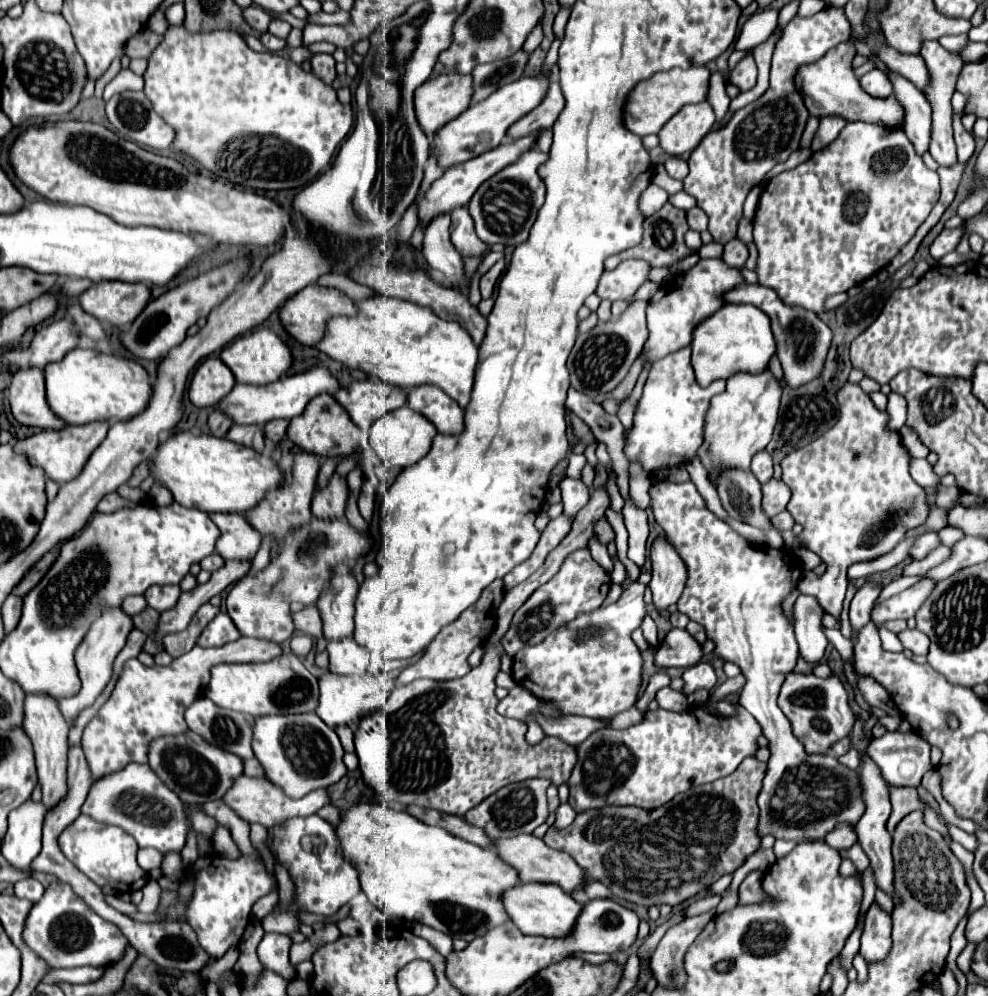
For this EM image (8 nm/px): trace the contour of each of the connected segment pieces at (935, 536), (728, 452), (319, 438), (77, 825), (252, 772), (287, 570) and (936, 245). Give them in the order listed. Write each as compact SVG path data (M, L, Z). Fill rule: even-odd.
M929 531L929 533L921 535L921 537L915 541L915 545L913 545L913 549L911 549L911 557L913 557L913 559L923 559L927 553L931 553L933 549L937 549L939 545L941 545L941 541L939 541L939 531Z
M769 369L759 375L741 371L741 375L731 375L727 379L727 389L711 399L711 409L705 423L705 441L697 451L709 475L713 475L713 469L717 467L749 469L751 457L765 449L771 441L779 419L781 391L783 387L779 379Z
M319 395L317 399L313 399L309 403L309 407L303 411L303 415L299 415L299 419L291 419L287 435L303 451L319 455L319 457L347 457L351 453L367 447L363 431L355 427L355 423L349 419L349 415L329 395Z
M79 815L59 835L59 847L63 855L99 887L109 885L117 893L133 893L133 891L143 889L143 885L149 881L147 871L143 871L137 865L135 839L129 833L121 831L121 827L97 823L95 819L89 819L89 815Z
M247 759L243 763L245 763L245 775L249 775L249 777L265 777L265 771L263 771L263 767L261 767L261 763L257 759Z
M315 517L309 525L297 529L297 533L293 533L287 541L289 543L285 545L281 557L271 559L269 567L259 575L239 579L227 595L227 613L243 637L267 639L275 643L289 639L293 635L289 603L317 603L321 591L329 581L331 567L335 563L355 561L371 545L371 539L367 535L359 535L347 521L319 521Z
M959 227L959 229L943 229L943 231L937 235L937 239L931 243L931 255L939 261L943 255L951 253L951 251L957 247L961 235L963 235L961 227Z

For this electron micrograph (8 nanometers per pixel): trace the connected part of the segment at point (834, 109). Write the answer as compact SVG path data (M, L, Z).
M839 43L835 49L831 49L825 57L821 57L817 63L801 67L795 79L795 85L799 93L803 91L805 105L813 117L827 117L837 115L847 121L865 121L865 123L877 123L885 127L901 127L905 123L905 111L901 111L901 103L897 103L895 95L887 99L877 99L865 93L853 73L853 61L855 51L851 51L849 43Z

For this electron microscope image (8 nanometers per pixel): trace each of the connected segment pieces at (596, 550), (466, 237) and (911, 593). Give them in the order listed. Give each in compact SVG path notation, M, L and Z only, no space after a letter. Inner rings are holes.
M593 537L593 539L589 539L589 549L591 549L593 559L595 559L603 569L607 569L607 571L611 573L611 571L613 571L613 561L609 561L609 551L607 551L607 547L601 545L601 541L597 541L597 539Z
M467 205L451 211L451 241L461 255L481 255L489 249L487 243L477 239L473 217L469 215Z
M925 577L919 579L909 589L901 591L899 595L889 599L881 607L873 609L871 621L875 625L881 625L887 619L911 619L911 617L915 617L915 613L921 609L921 603L925 603L925 599L929 599L929 595L933 593L935 585L937 585L937 581L933 581L933 579L925 579Z

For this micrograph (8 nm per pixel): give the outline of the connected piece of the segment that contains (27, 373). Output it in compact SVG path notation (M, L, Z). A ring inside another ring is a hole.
M21 369L13 375L9 387L9 405L13 417L21 425L39 429L63 429L65 423L59 419L45 397L45 375L41 369Z

